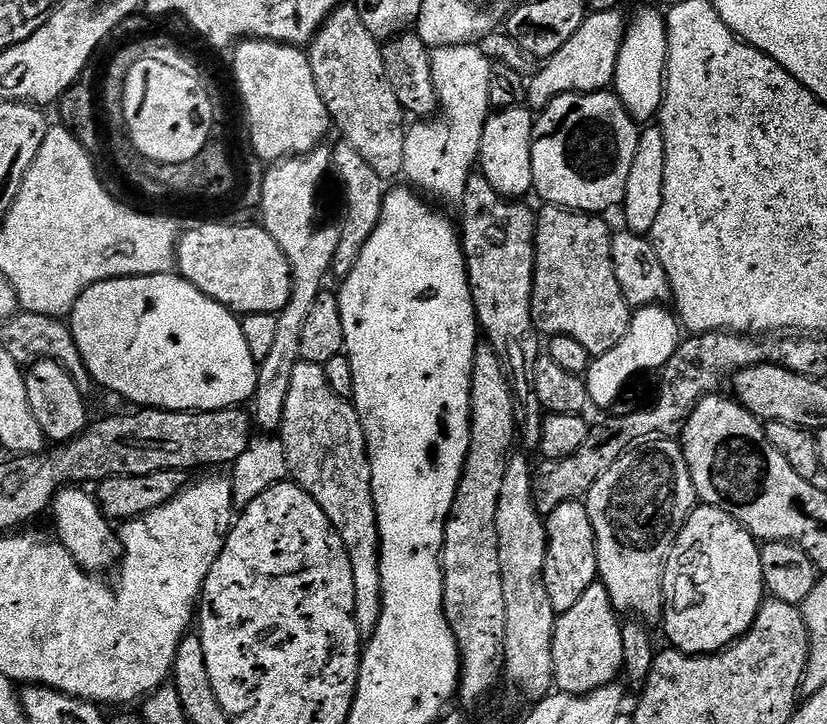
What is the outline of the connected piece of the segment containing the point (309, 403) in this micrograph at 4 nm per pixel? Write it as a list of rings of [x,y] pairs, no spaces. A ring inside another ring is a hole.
[[[301,363],[294,370],[290,381],[290,394],[286,394],[284,420],[278,433],[288,455],[291,479],[306,490],[322,506],[322,514],[330,518],[334,530],[342,538],[350,554],[350,566],[354,570],[354,610],[361,637],[371,637],[380,617],[380,532],[376,528],[376,507],[372,497],[372,475],[368,461],[368,443],[355,407],[349,401],[338,398],[326,382],[323,367]]]

